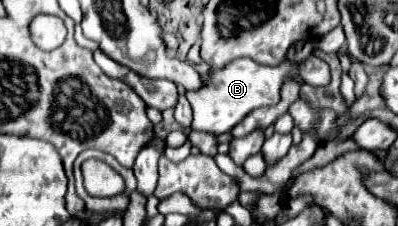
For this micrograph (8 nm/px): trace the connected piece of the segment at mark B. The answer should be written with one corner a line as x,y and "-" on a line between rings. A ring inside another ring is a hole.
239,58
229,62
225,68
211,75
209,86
199,92
187,92
187,100
193,108
193,130
209,132
209,134
225,134
233,126
237,126
249,112
261,106
275,106
279,102
279,90
287,78
303,84
299,76
299,66
283,60
279,66
261,66
249,58

